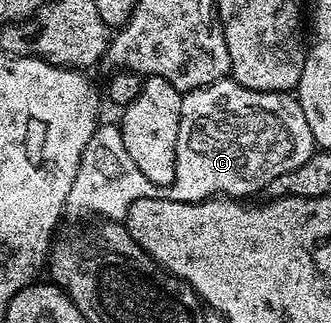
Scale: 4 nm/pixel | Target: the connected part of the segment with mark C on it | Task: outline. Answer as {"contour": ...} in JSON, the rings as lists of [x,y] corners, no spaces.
{"contour":[[[224,79],[217,82],[217,87],[206,85],[203,89],[194,89],[192,93],[183,94],[181,103],[181,123],[177,131],[177,147],[175,148],[175,178],[173,183],[166,186],[165,196],[169,201],[205,201],[212,197],[224,196],[236,199],[247,199],[250,193],[262,194],[263,189],[273,179],[277,179],[279,171],[273,167],[279,167],[287,161],[289,155],[289,143],[285,141],[285,135],[289,133],[285,123],[275,115],[277,133],[243,133],[239,127],[243,125],[241,117],[247,113],[245,107],[251,107],[249,97],[241,97],[239,101],[239,84],[233,79]]]}

